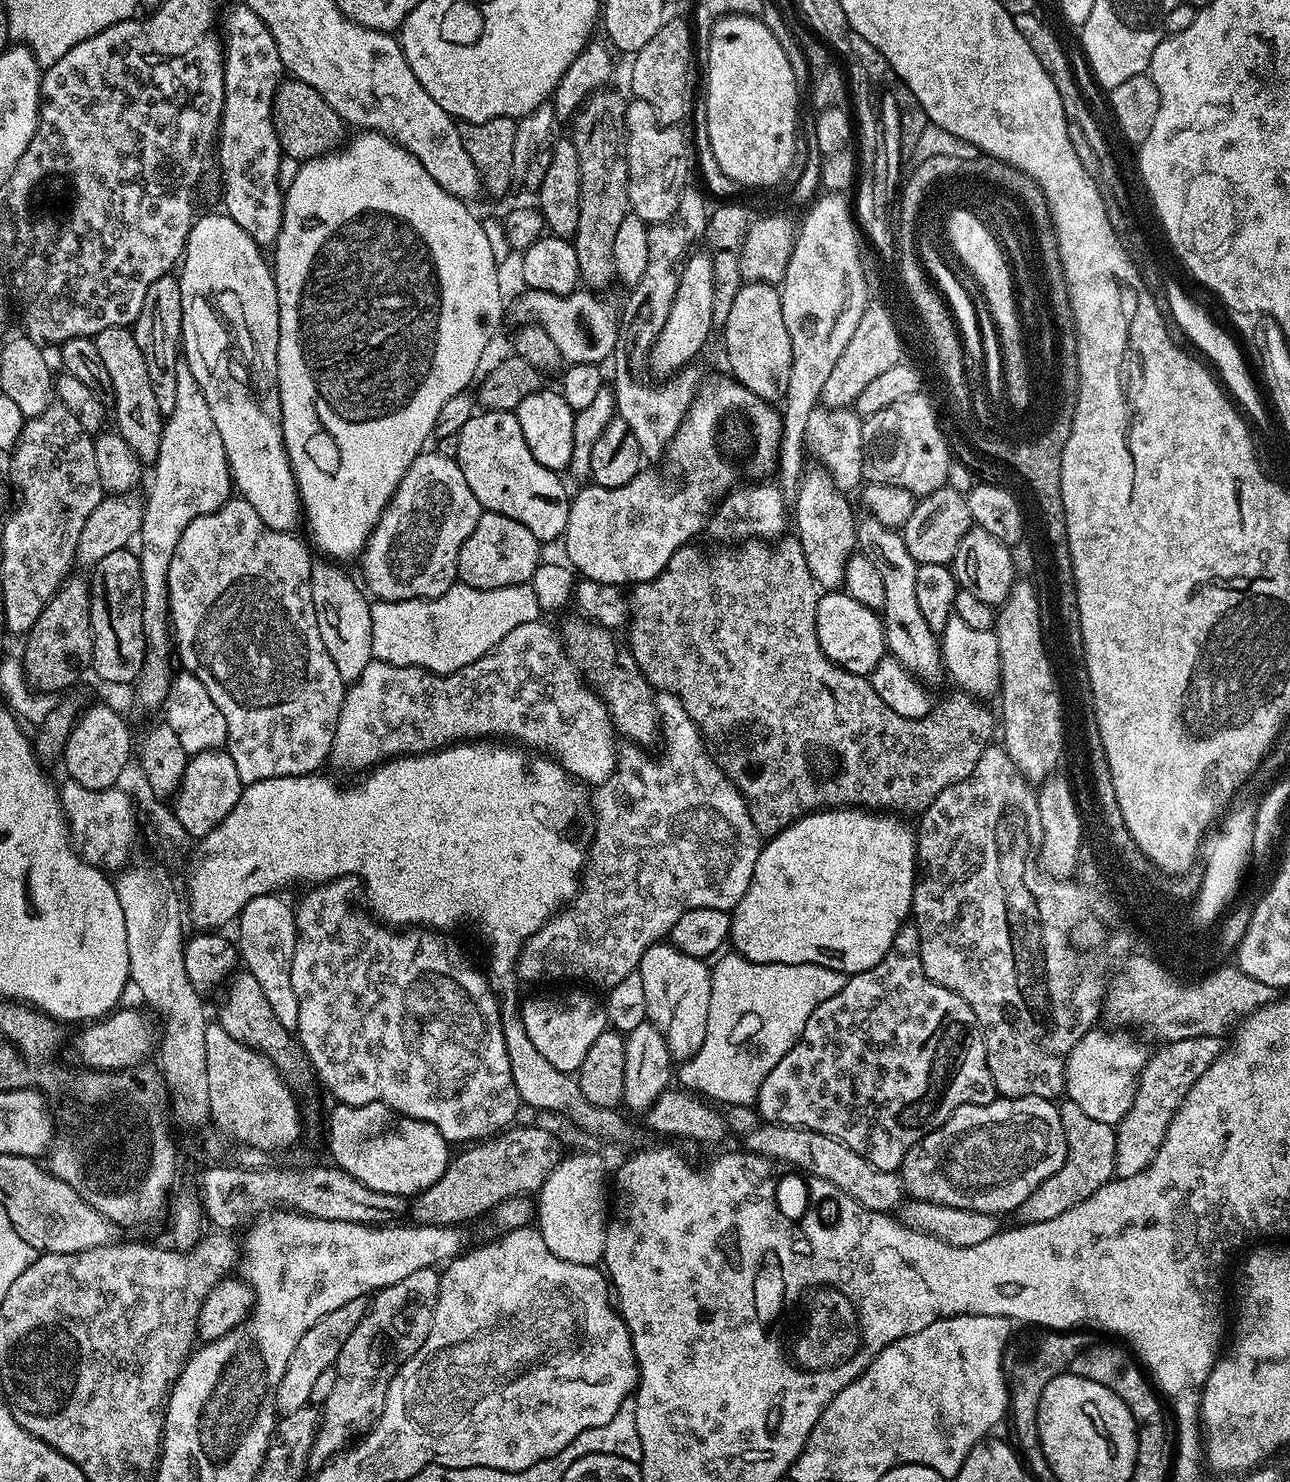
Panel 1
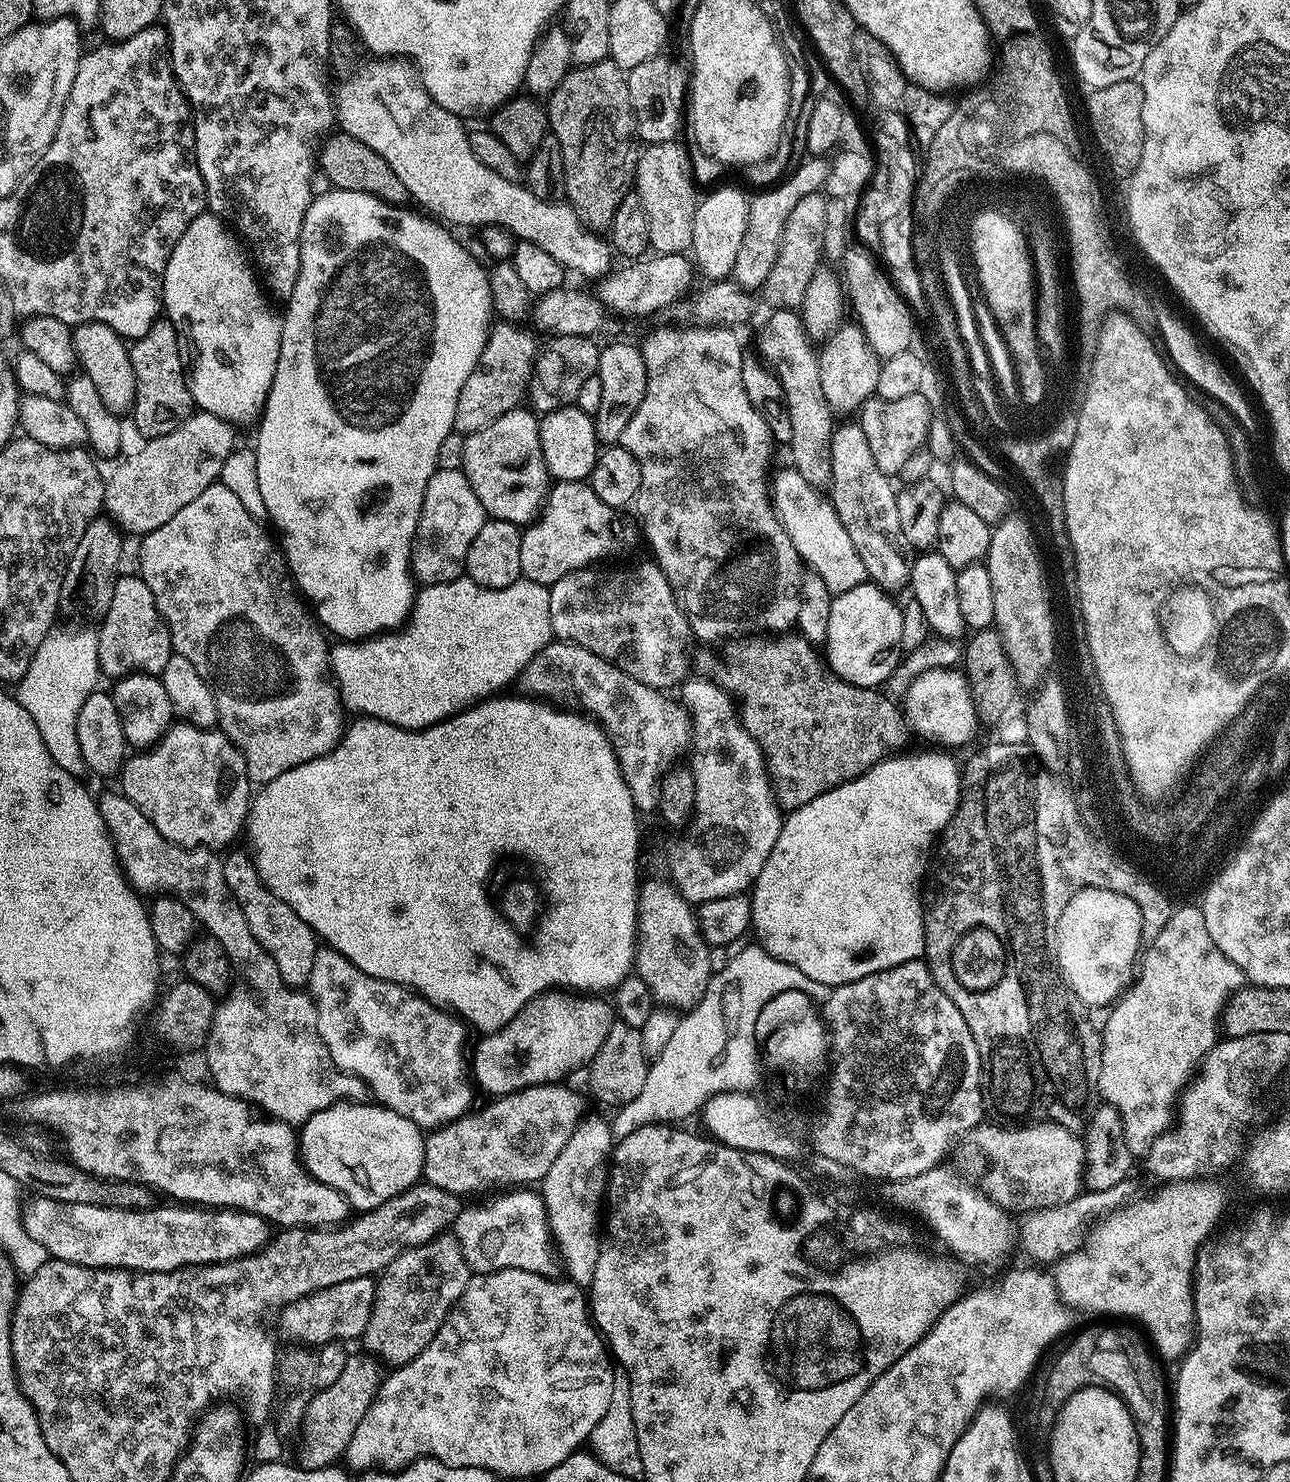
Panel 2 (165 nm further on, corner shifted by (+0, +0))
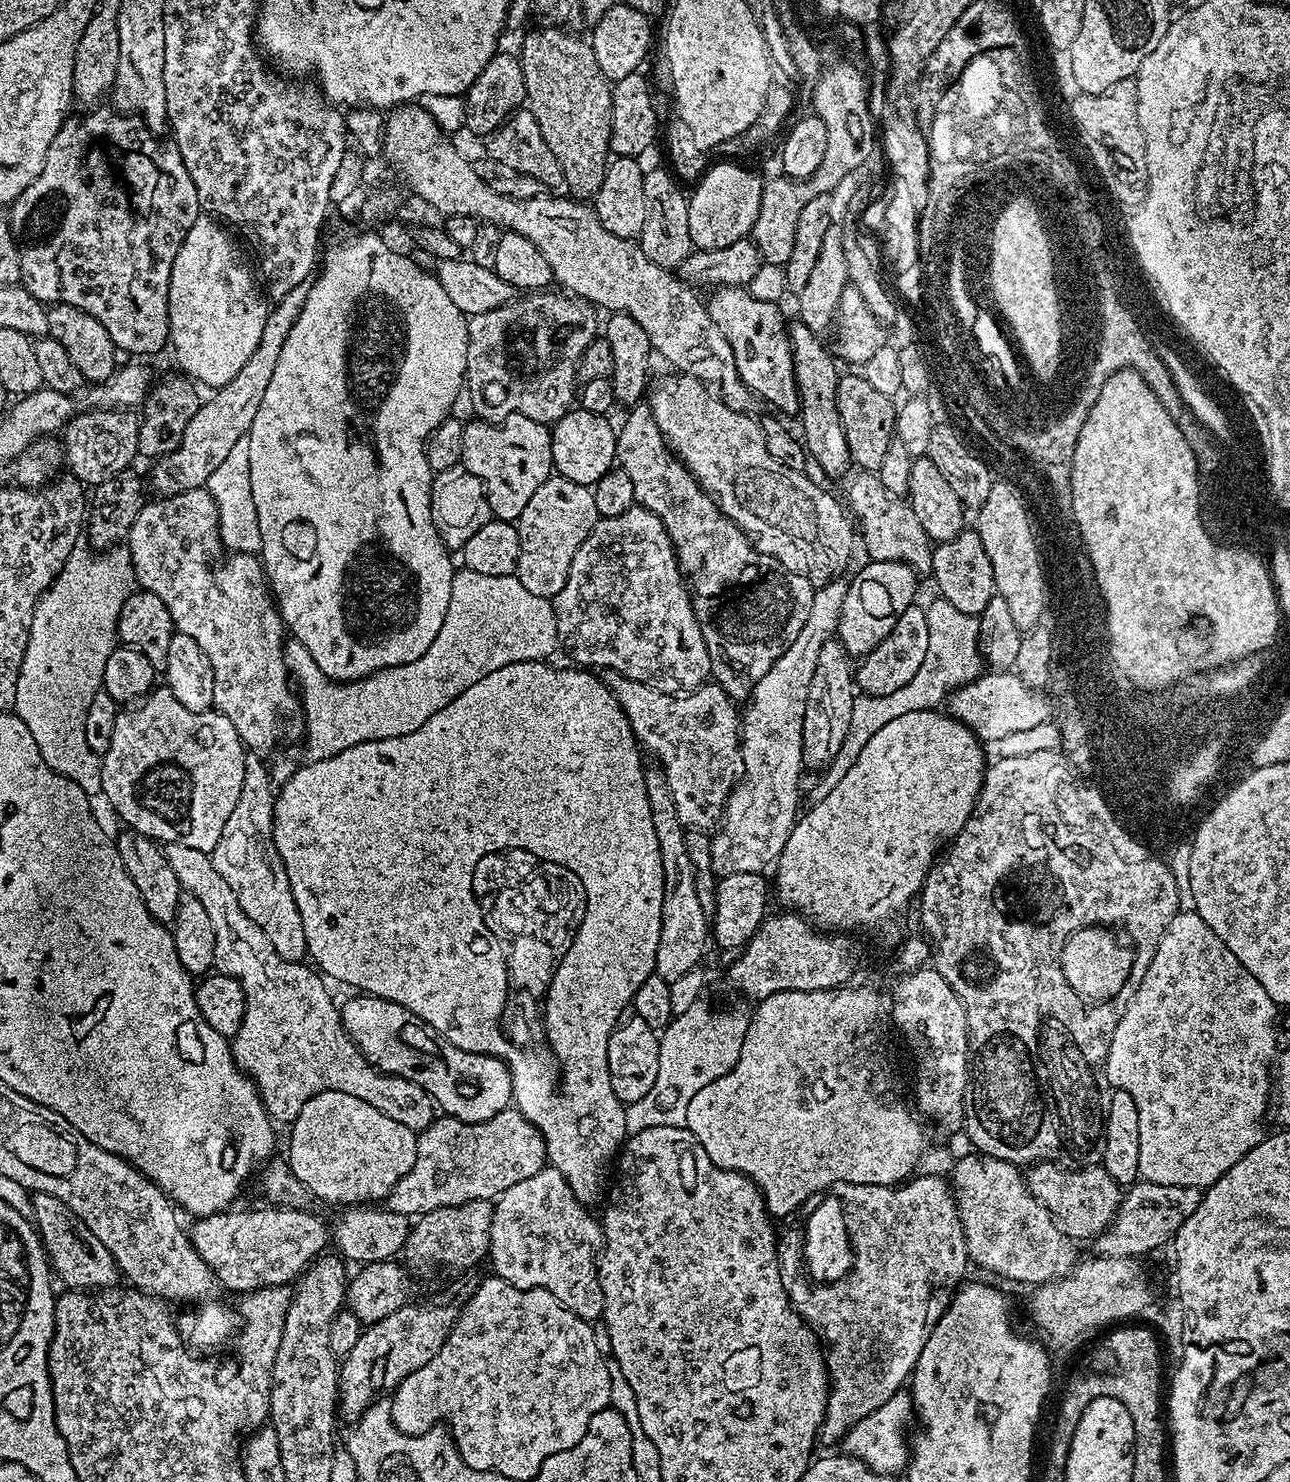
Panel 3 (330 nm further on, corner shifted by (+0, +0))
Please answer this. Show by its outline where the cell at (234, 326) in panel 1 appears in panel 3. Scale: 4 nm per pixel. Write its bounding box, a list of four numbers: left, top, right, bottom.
[168,214,270,390]

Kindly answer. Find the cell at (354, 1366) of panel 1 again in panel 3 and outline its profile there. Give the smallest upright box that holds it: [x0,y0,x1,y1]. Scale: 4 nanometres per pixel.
[402,1200,492,1272]

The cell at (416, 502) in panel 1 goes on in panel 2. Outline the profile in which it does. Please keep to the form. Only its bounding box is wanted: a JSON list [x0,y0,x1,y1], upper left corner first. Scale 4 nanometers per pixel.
[410,471,485,586]

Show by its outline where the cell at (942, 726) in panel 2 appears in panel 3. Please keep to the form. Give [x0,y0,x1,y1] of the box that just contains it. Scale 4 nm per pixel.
[946,670,1054,742]

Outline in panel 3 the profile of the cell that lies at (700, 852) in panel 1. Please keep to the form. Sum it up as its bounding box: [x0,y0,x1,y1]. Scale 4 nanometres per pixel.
[712,578,849,877]

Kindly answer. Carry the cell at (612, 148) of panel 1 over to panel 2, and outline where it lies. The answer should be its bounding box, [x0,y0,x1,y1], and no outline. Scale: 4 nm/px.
[546,58,638,234]

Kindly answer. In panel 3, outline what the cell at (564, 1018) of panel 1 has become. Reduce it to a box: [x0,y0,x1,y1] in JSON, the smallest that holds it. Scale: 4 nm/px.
[340,994,513,1124]

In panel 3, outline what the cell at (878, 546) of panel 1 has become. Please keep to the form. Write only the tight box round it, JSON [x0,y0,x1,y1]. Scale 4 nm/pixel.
[790,322,854,477]

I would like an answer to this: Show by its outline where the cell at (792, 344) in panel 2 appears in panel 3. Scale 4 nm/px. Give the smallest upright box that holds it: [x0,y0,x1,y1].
[706,287,800,417]

